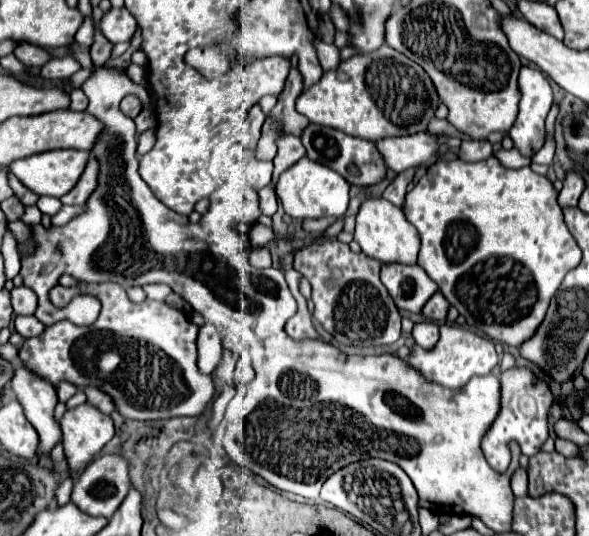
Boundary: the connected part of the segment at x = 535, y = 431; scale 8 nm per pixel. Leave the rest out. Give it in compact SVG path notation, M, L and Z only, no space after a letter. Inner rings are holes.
M512 368L500 374L500 410L492 426L482 438L482 452L486 460L492 462L492 468L504 468L510 464L508 442L516 440L522 448L522 454L532 456L540 452L540 446L548 438L548 410L554 402L548 382L536 376L530 368Z

